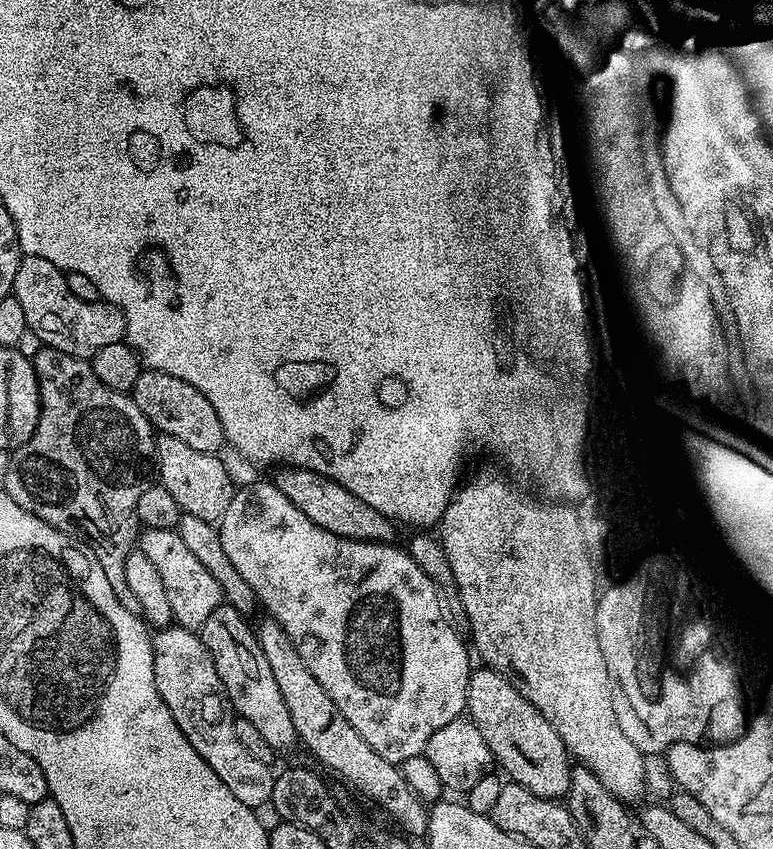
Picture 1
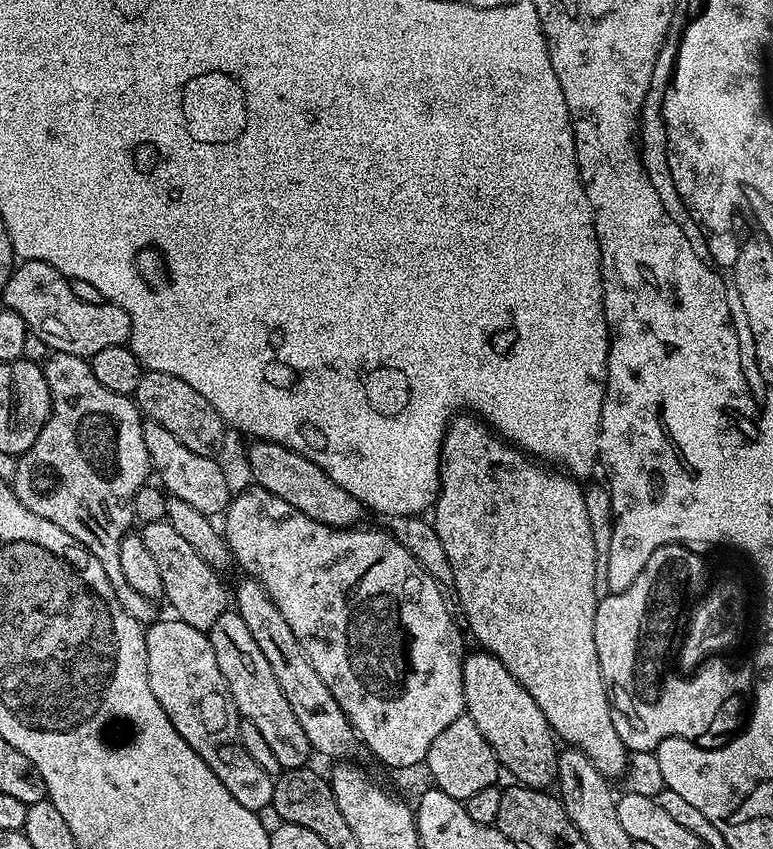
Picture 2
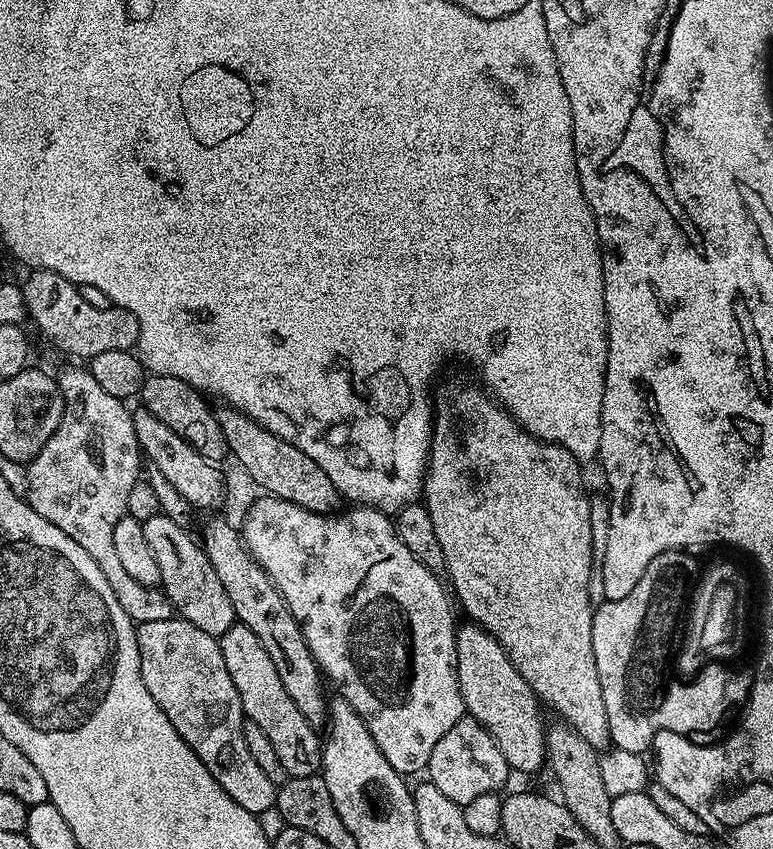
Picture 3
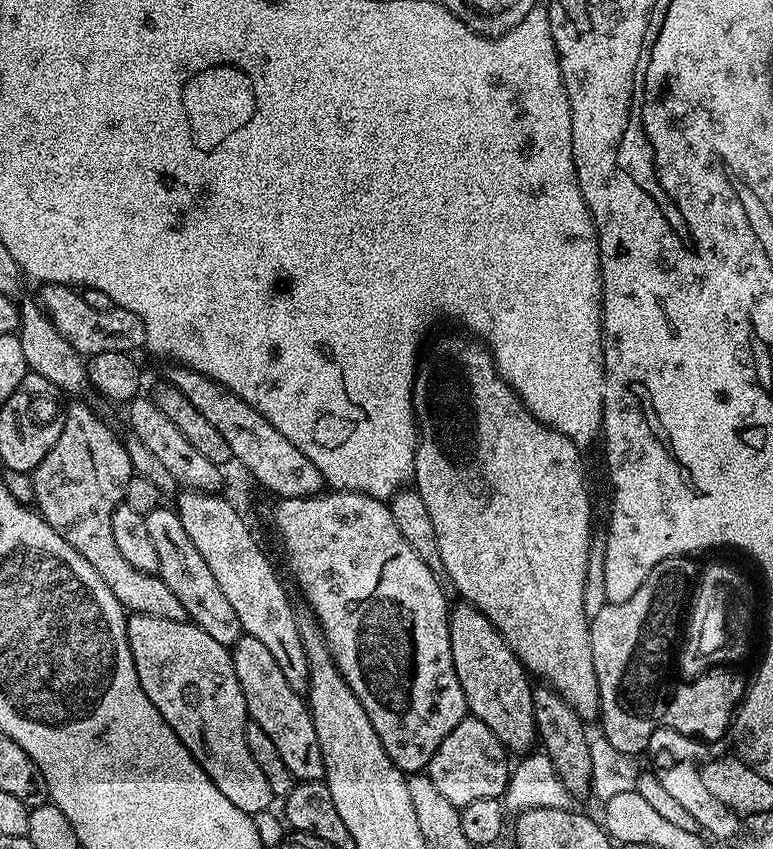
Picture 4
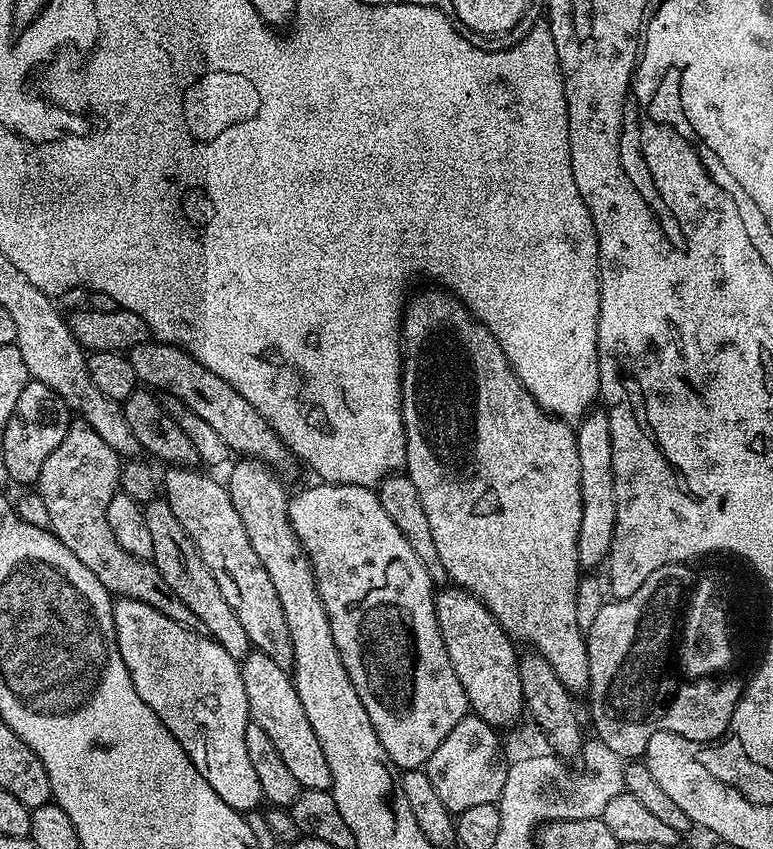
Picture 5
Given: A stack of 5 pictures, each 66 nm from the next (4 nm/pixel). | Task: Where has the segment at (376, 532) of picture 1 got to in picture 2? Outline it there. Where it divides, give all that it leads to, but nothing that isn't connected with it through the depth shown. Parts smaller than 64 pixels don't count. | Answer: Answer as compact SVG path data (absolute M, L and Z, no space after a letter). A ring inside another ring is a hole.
M253 439L248 448L248 468L252 471L255 487L264 488L270 494L282 498L282 502L290 502L294 510L302 510L306 518L314 518L314 522L322 522L331 528L354 528L361 523L366 509L354 494L342 490L334 478L322 470L310 458L298 454L281 444L269 440Z

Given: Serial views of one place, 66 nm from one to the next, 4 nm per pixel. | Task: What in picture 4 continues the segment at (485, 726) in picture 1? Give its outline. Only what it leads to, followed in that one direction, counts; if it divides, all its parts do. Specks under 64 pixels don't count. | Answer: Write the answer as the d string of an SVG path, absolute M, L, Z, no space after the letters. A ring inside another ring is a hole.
M457 603L449 611L450 654L454 658L454 670L458 674L458 682L462 686L462 694L468 703L468 712L477 716L499 738L504 747L513 753L524 754L533 743L537 743L536 723L534 722L534 706L532 705L533 681L520 659L512 653L510 646L502 638L502 634L473 604Z

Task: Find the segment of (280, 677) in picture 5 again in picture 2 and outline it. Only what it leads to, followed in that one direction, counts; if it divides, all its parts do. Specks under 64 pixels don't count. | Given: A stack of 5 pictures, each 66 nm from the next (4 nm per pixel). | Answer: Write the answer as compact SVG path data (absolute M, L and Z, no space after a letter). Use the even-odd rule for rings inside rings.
M229 610L223 612L218 622L214 622L214 626L208 629L206 635L214 650L214 658L218 658L218 670L222 670L222 678L226 678L229 684L236 709L241 717L254 722L254 727L263 735L265 742L270 745L271 752L278 758L281 769L305 767L309 763L308 756L313 755L310 738L306 738L302 725L298 723L298 718L290 707L290 702L286 702L286 694L282 694L282 686L278 686L278 678L274 678L274 670L270 670L270 662L266 662L266 654L258 650L258 642L254 642L246 622L242 622L242 618L235 610Z

